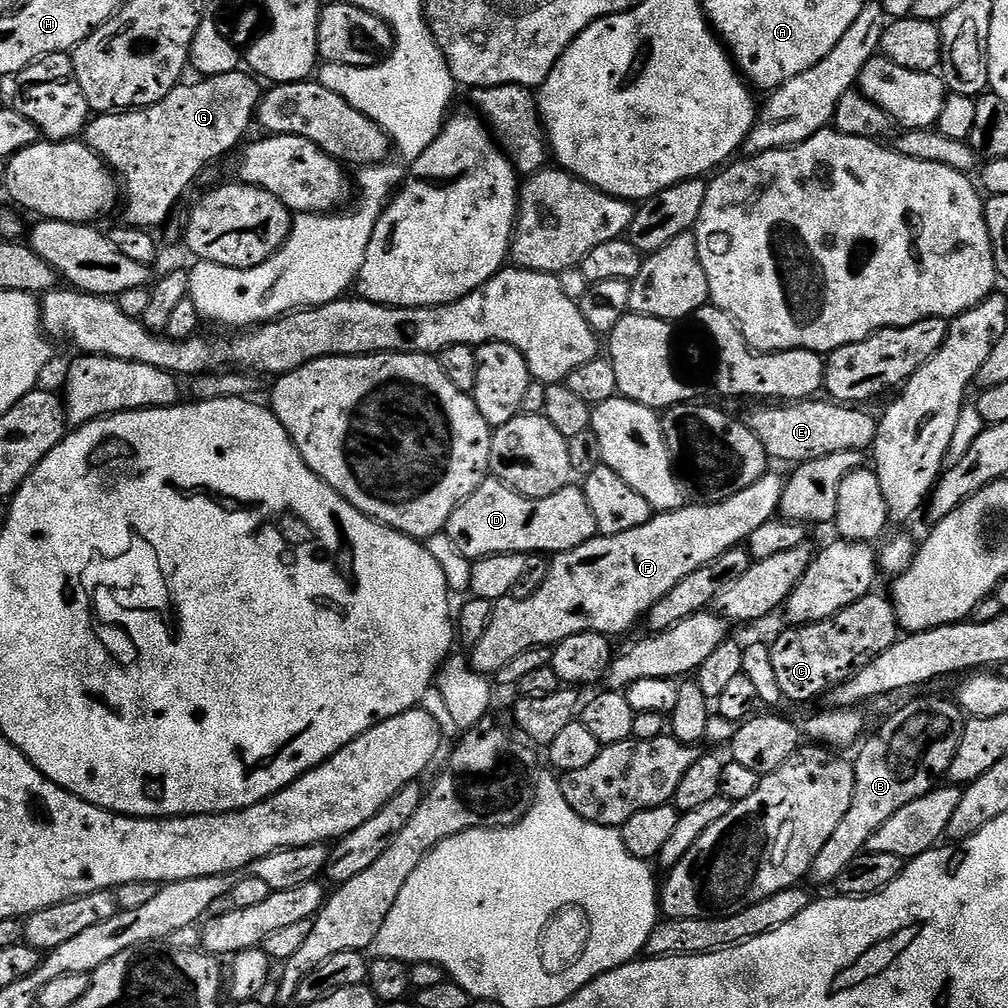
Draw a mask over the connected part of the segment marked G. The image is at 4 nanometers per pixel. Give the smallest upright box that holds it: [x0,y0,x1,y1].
[86,70,262,230]

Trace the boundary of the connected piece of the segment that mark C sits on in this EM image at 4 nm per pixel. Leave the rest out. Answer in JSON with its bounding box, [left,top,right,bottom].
[770,595,902,704]

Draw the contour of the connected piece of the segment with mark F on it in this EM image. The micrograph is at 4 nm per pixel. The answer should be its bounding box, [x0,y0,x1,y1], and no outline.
[470,471,785,677]

